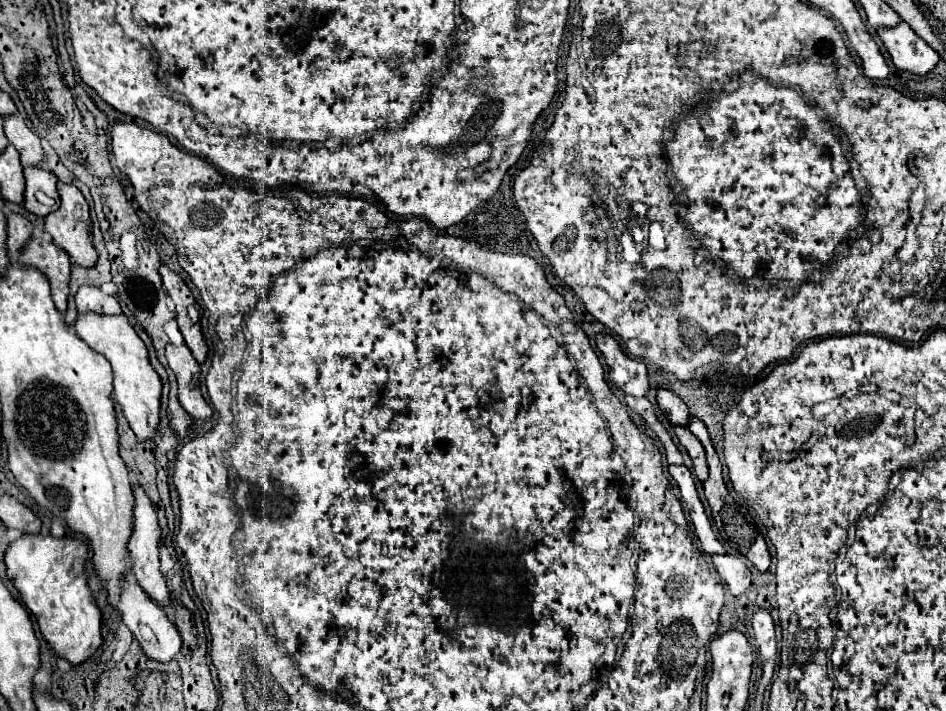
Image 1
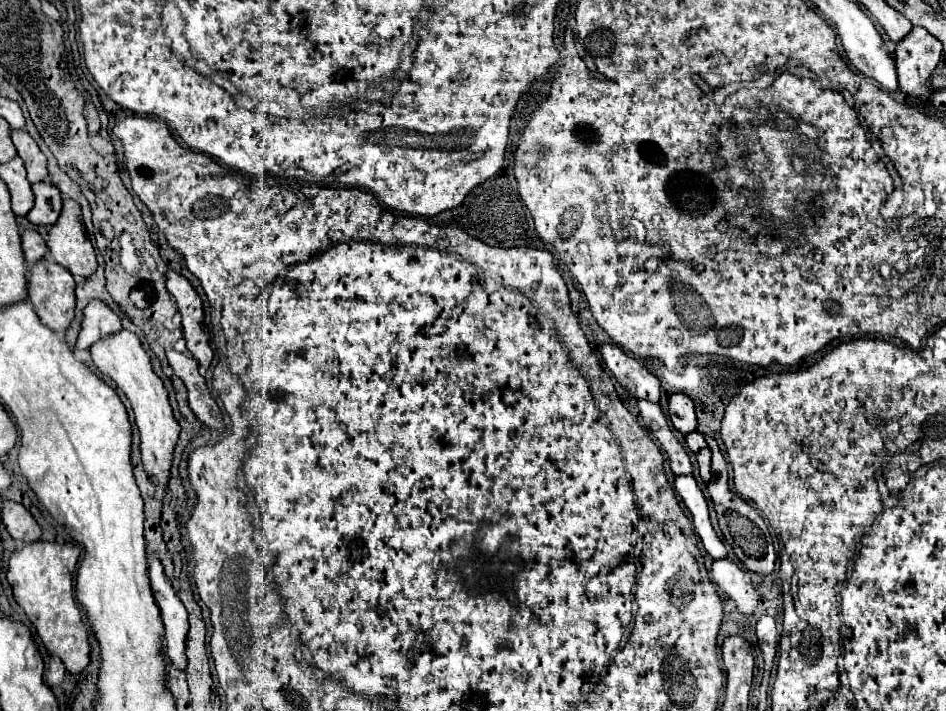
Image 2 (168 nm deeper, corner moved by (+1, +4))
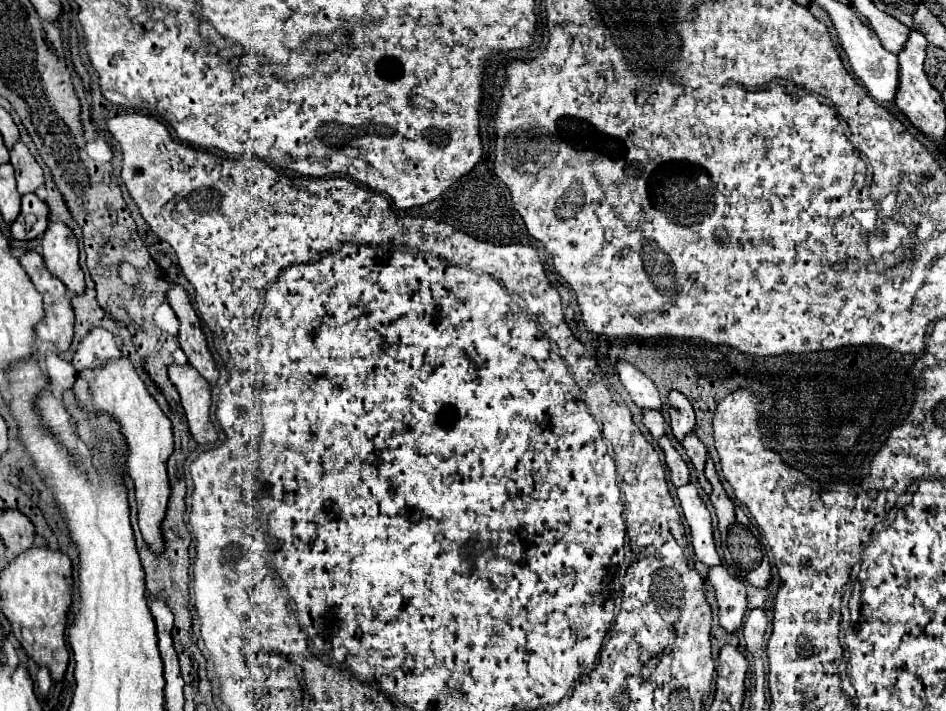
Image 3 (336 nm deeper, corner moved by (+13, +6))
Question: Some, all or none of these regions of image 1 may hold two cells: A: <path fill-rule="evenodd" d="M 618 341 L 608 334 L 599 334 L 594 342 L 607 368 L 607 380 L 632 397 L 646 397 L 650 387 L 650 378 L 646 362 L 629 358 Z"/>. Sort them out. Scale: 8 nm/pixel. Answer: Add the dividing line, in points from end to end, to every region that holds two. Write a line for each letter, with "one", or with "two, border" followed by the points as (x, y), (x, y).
A: one

